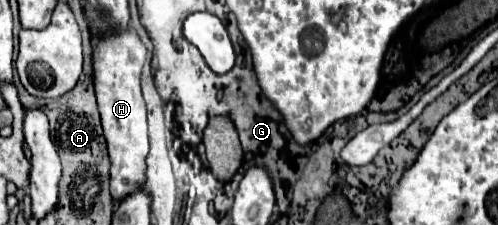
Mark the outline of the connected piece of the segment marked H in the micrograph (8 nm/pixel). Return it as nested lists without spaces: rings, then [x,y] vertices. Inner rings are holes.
[[[127,28],[119,30],[119,34],[109,34],[109,38],[99,38],[93,42],[93,78],[95,78],[95,94],[101,112],[101,124],[107,140],[109,160],[111,160],[111,198],[113,206],[117,206],[127,194],[139,192],[145,186],[147,172],[147,116],[145,102],[139,86],[141,68],[145,62],[145,46],[139,36]]]

